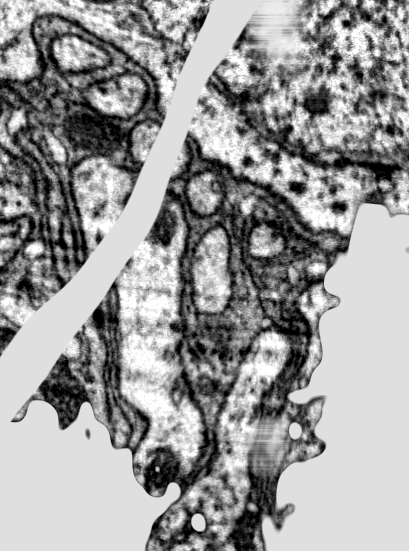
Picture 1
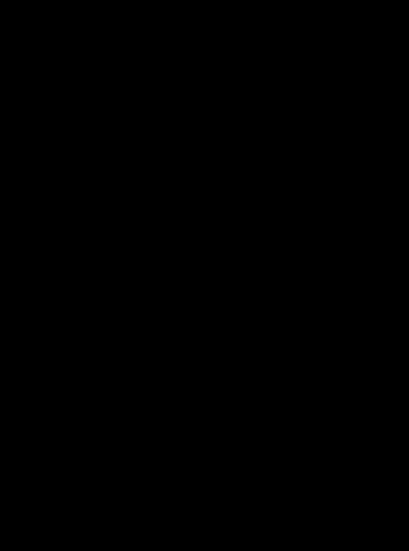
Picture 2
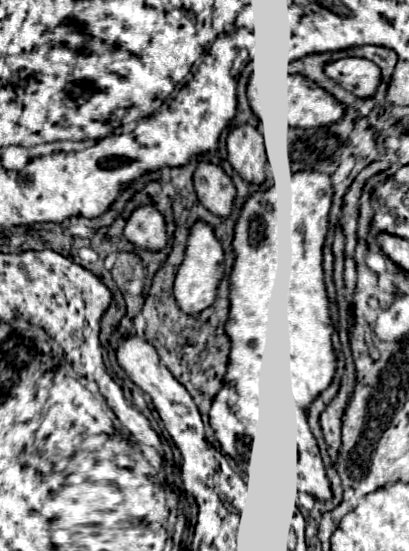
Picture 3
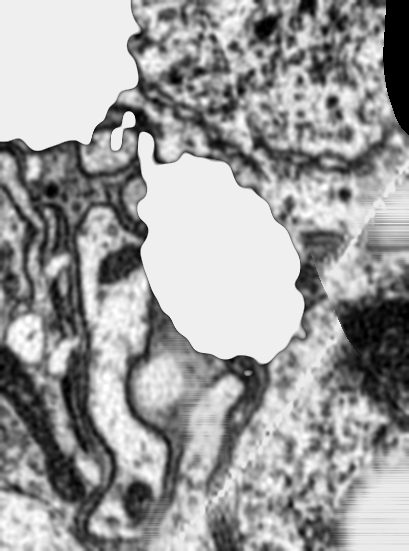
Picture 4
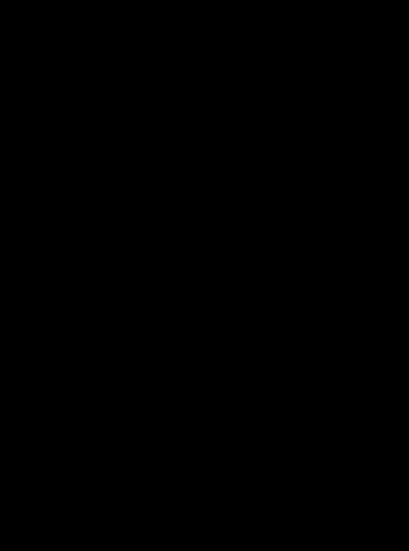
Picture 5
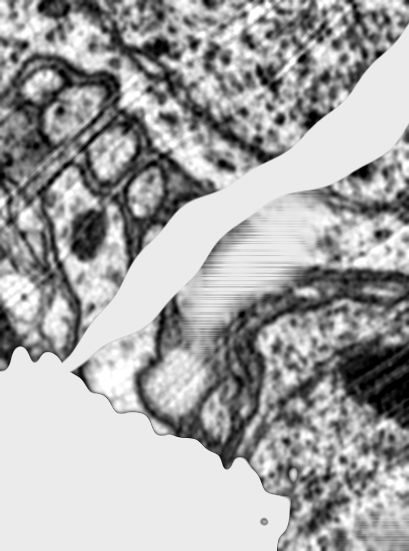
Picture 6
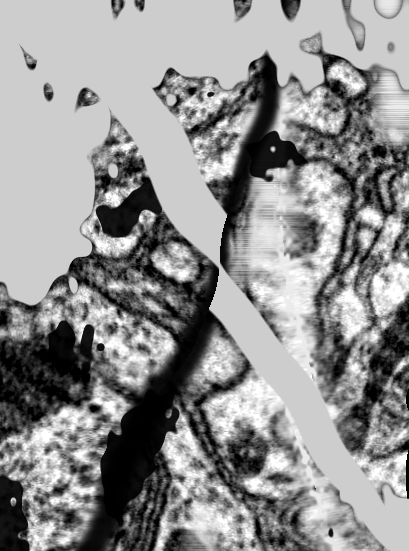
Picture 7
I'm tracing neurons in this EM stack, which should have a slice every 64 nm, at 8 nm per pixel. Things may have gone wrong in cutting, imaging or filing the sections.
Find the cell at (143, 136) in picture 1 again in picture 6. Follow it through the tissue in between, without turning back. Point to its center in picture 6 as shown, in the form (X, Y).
(110, 153)

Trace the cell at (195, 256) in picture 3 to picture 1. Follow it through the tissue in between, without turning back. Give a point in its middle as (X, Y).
(212, 280)

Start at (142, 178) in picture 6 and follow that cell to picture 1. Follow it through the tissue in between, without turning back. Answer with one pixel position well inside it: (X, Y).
(205, 192)

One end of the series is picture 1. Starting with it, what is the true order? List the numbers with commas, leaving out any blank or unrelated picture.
1, 3, 4, 7, 6

